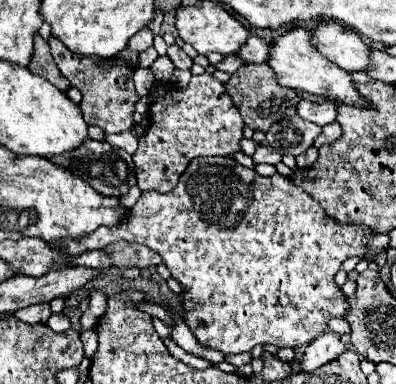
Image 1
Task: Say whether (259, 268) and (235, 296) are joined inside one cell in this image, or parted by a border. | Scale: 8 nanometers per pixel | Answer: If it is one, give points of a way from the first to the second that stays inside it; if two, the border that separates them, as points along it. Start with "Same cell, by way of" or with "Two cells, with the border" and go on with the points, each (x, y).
Same cell, by way of (252, 273)

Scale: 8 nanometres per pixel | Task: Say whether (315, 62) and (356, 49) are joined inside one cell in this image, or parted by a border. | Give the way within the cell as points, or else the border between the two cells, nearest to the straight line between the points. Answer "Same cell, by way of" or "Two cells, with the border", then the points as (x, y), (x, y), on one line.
Two cells, with the border (310, 31), (311, 43), (316, 47), (316, 50), (319, 50), (320, 54), (324, 55), (324, 58), (336, 63), (336, 66), (350, 73)

